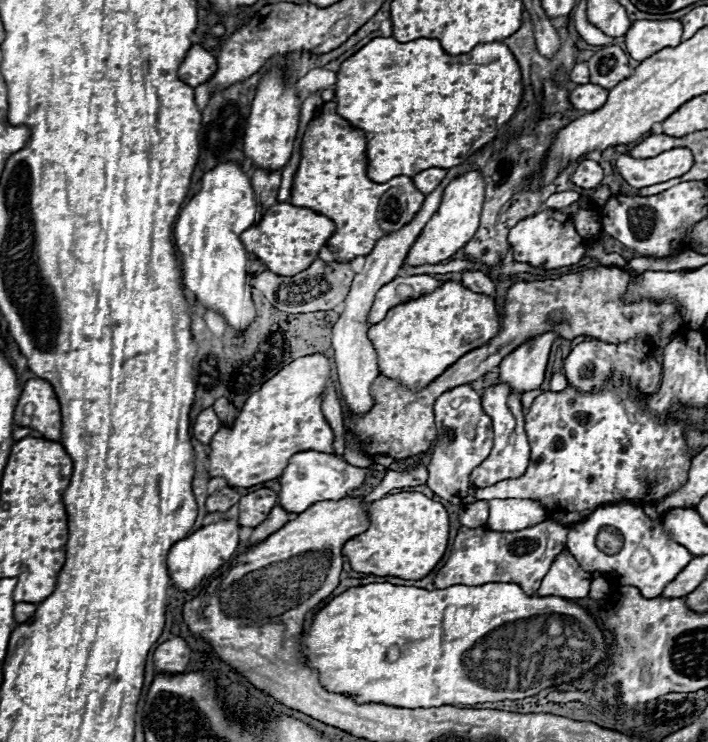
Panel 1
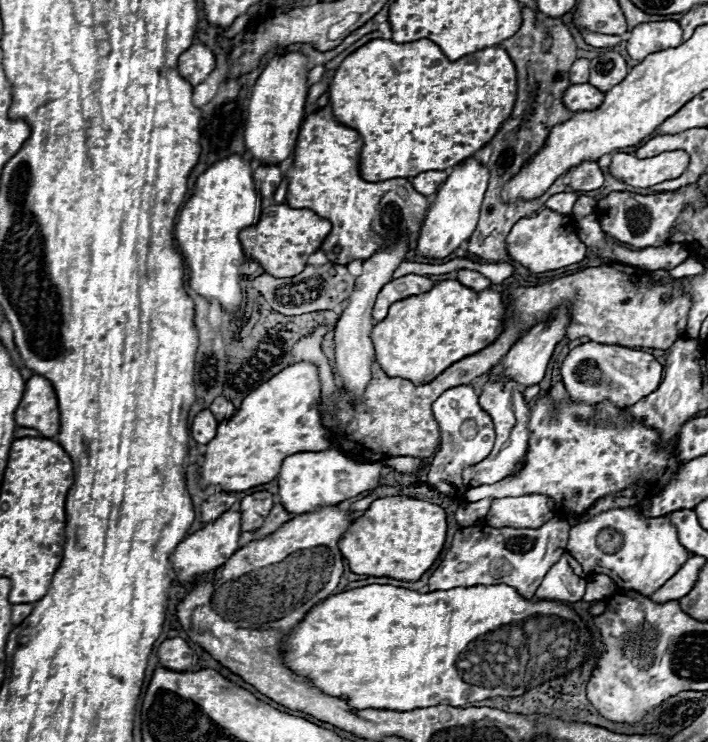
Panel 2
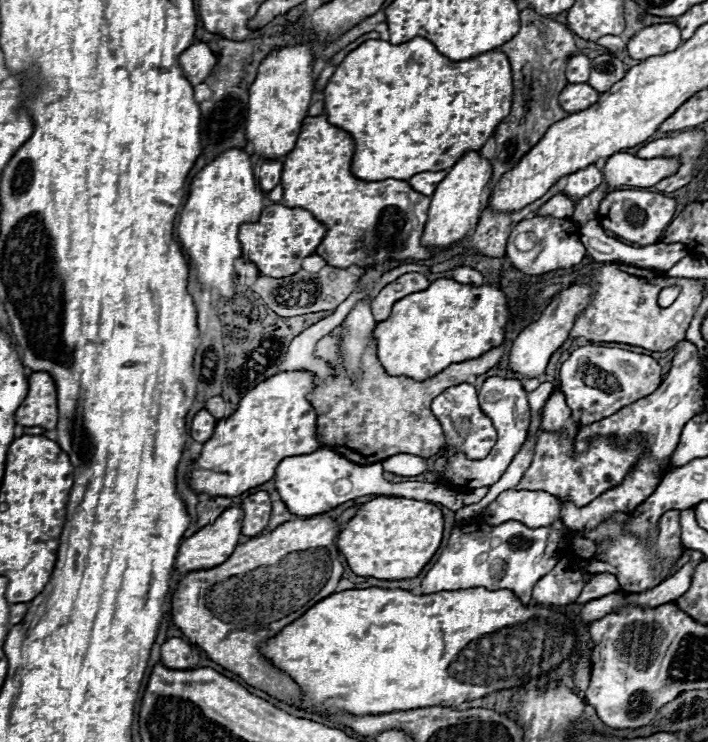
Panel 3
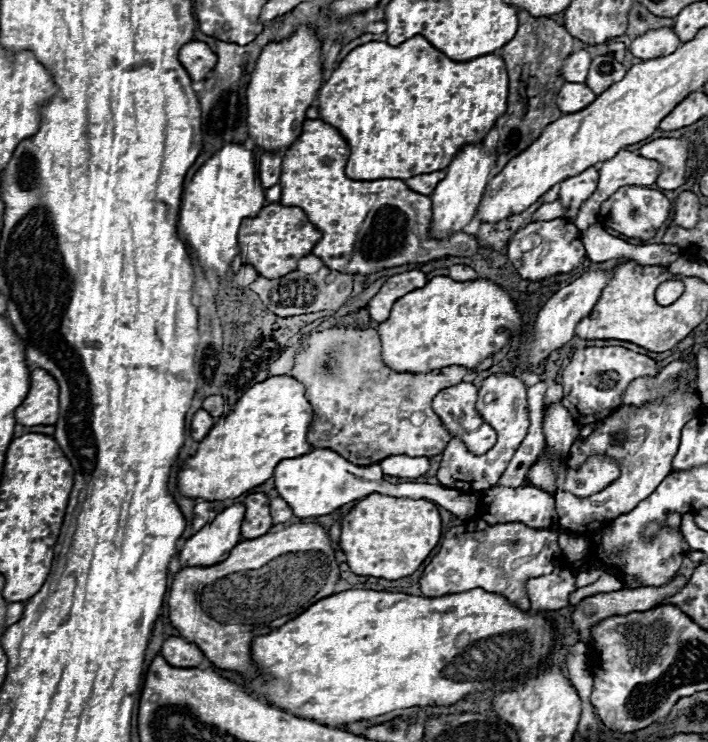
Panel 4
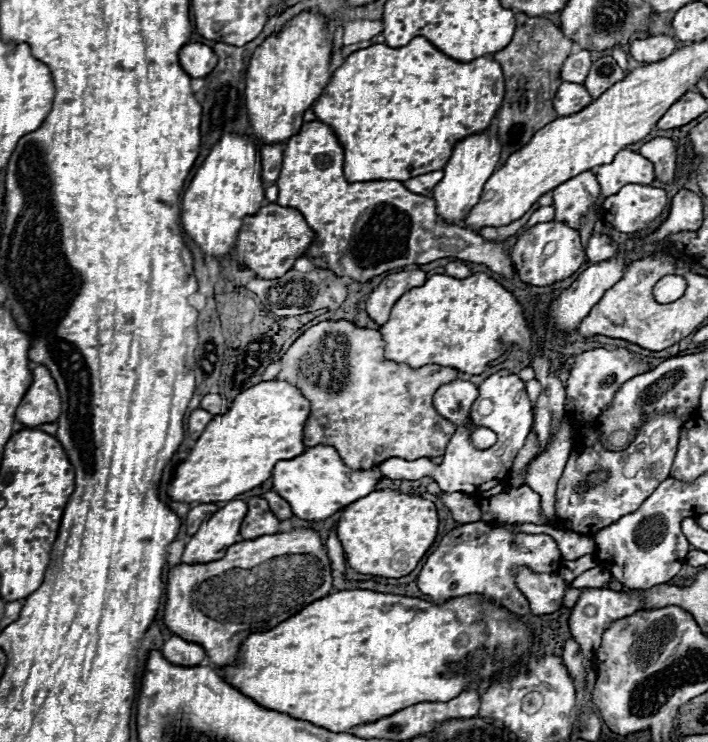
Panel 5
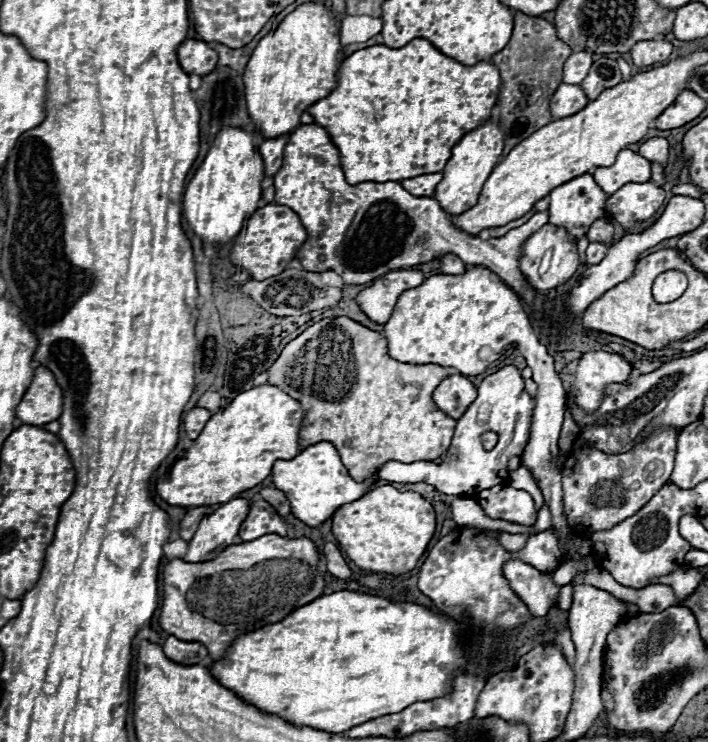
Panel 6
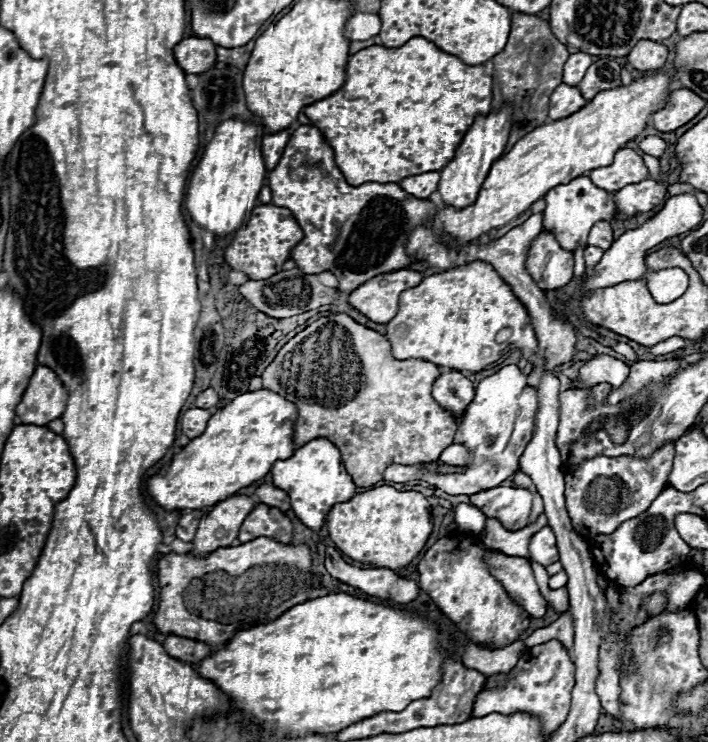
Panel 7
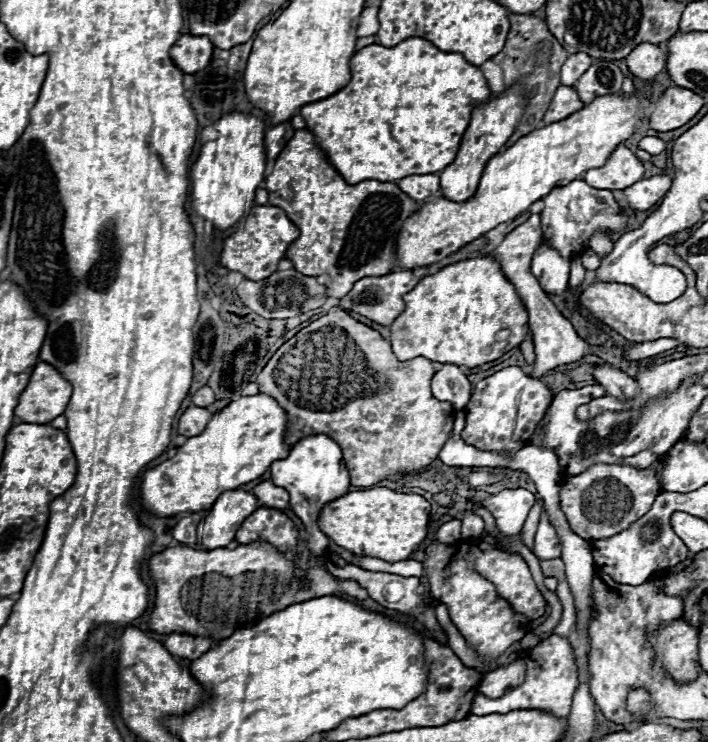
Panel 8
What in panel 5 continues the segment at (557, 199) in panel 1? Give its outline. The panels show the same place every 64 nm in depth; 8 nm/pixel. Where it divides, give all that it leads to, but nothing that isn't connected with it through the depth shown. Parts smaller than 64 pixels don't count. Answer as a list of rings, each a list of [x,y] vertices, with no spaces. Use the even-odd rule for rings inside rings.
[[[542,206],[542,208],[538,208],[538,210],[530,216],[530,220],[528,220],[528,224],[526,224],[524,230],[528,230],[530,226],[534,226],[534,224],[538,224],[538,222],[552,222],[552,220],[554,220],[554,214],[556,214],[554,206]]]

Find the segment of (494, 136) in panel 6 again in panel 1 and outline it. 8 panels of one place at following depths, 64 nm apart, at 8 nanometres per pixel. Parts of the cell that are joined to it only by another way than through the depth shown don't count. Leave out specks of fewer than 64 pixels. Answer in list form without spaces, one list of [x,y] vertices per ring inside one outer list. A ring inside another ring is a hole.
[[[470,170],[470,172],[454,178],[448,184],[448,188],[444,190],[444,196],[442,196],[442,202],[440,202],[436,214],[430,218],[430,222],[424,226],[422,234],[412,244],[406,264],[408,266],[440,264],[442,260],[448,260],[450,256],[454,256],[476,234],[478,224],[480,224],[482,204],[484,204],[484,178],[478,170]]]

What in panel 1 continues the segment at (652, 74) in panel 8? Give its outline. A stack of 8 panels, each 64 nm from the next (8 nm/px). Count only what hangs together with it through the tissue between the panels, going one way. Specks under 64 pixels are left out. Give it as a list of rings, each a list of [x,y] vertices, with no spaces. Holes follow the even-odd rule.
[[[634,20],[626,34],[626,50],[638,62],[678,42],[682,42],[680,20]]]

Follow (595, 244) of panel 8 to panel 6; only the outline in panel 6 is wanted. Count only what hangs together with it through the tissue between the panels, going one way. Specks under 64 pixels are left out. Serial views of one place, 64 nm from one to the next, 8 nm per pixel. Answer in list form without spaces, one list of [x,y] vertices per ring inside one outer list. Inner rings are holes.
[[[600,218],[594,222],[587,233],[589,242],[604,242],[606,246],[610,246],[613,239],[613,226],[606,218]]]

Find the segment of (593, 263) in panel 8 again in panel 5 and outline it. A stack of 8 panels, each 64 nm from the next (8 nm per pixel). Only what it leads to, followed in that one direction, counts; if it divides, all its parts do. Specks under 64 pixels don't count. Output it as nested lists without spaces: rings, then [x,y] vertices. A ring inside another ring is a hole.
[[[592,234],[588,240],[588,246],[586,246],[586,256],[590,262],[610,260],[618,252],[620,252],[620,244],[604,234]]]

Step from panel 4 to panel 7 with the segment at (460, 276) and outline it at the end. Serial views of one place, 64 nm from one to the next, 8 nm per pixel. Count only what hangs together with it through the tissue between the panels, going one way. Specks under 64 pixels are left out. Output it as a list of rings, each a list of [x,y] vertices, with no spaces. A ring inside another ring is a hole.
[[[654,72],[644,74],[628,86],[618,86],[612,90],[602,90],[594,100],[590,100],[582,110],[574,112],[568,118],[554,120],[550,124],[538,126],[522,140],[518,140],[508,154],[496,160],[480,188],[478,200],[464,208],[456,210],[452,206],[442,206],[432,222],[432,230],[418,226],[408,238],[408,254],[416,256],[420,262],[430,262],[440,270],[456,268],[458,244],[476,240],[480,234],[500,228],[510,220],[524,214],[536,200],[544,198],[548,190],[558,184],[566,184],[578,176],[588,174],[594,168],[610,166],[614,154],[624,148],[630,140],[640,136],[648,124],[648,118],[662,110],[670,98],[672,84],[678,84],[676,72]],[[438,230],[446,230],[456,236],[454,246],[438,244]]]

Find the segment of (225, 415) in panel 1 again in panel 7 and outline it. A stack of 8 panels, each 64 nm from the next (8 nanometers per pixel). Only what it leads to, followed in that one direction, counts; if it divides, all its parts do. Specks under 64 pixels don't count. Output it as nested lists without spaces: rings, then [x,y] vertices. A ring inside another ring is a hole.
[[[208,388],[208,390],[204,390],[204,392],[196,398],[194,406],[196,406],[196,408],[212,408],[212,406],[216,406],[216,402],[218,402],[218,394],[216,394],[212,388]]]

